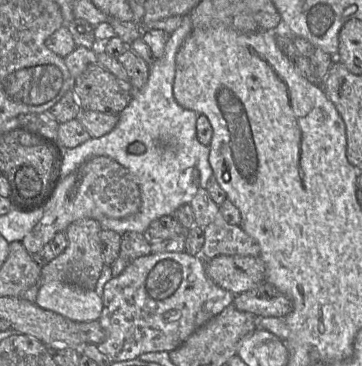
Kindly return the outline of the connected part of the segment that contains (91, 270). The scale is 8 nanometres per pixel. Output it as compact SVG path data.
M82 219L70 224L65 231L68 239L67 248L46 266L42 267L40 278L36 284L42 286L49 282L58 281L85 290L95 290L105 266L100 241L101 230L100 223L94 219Z

